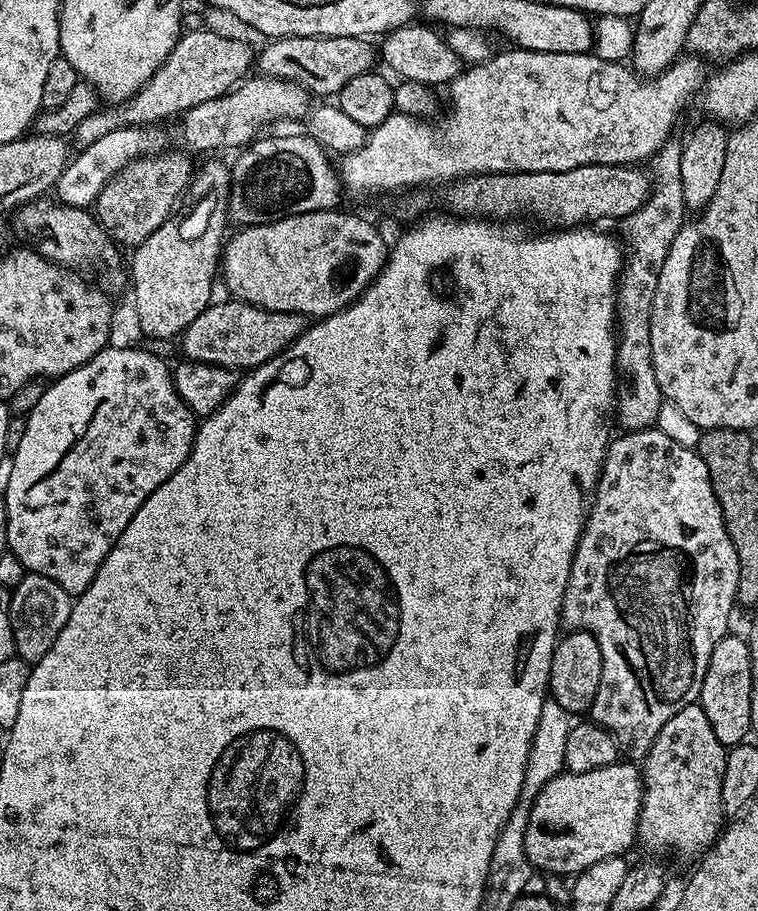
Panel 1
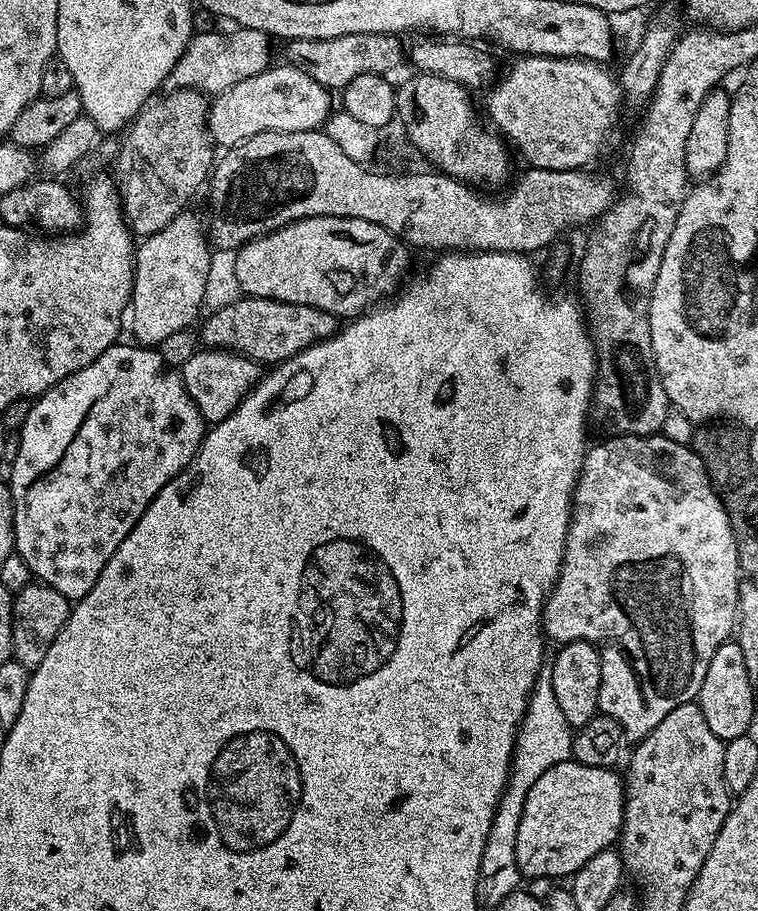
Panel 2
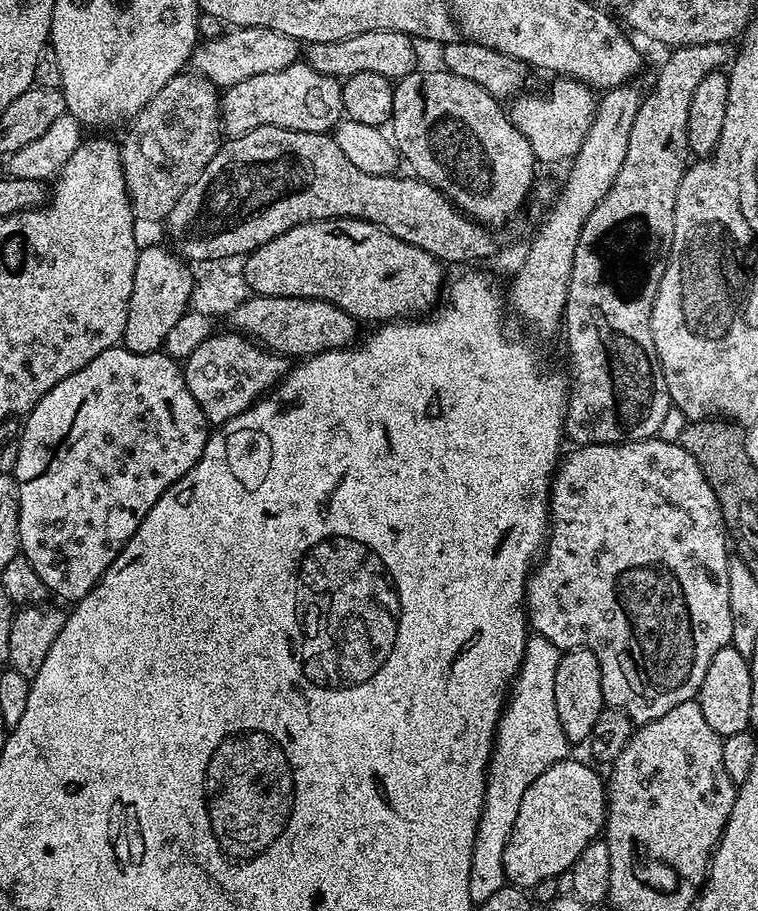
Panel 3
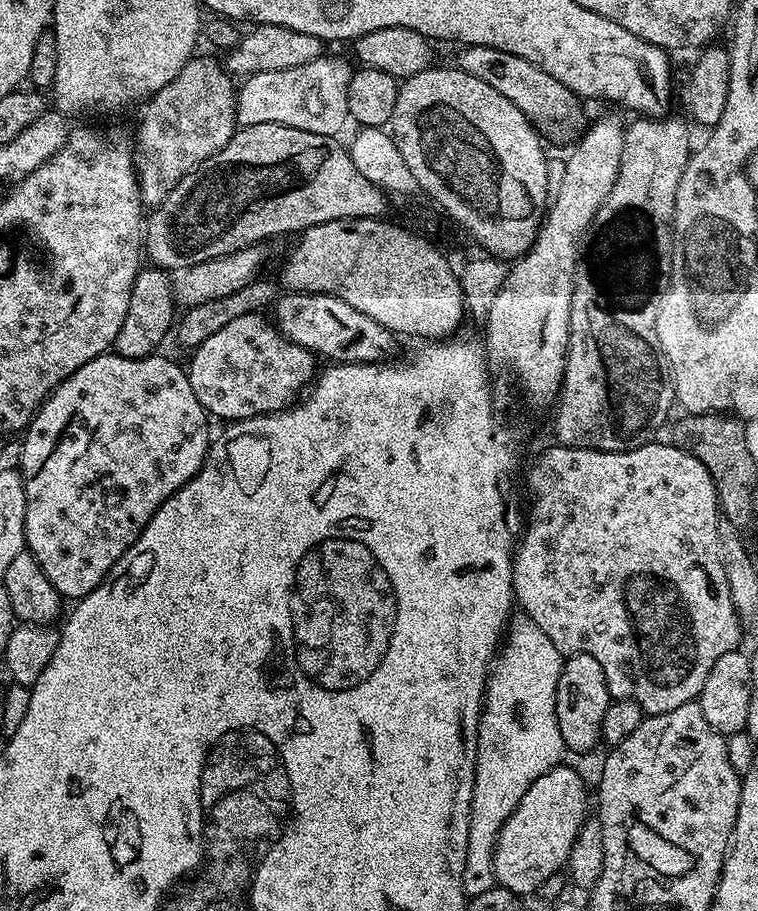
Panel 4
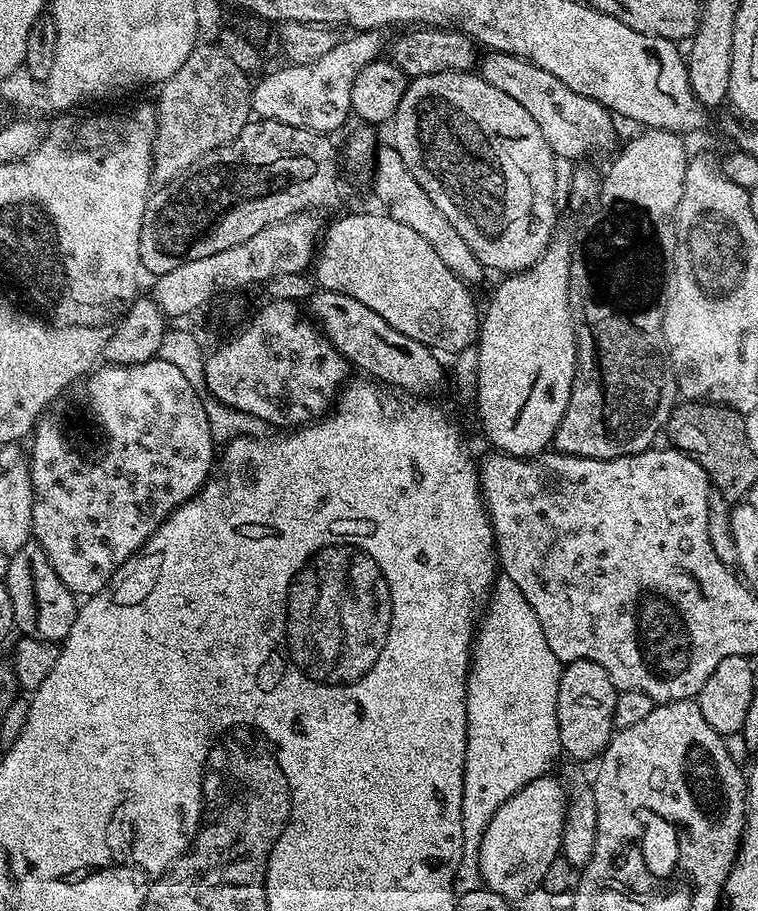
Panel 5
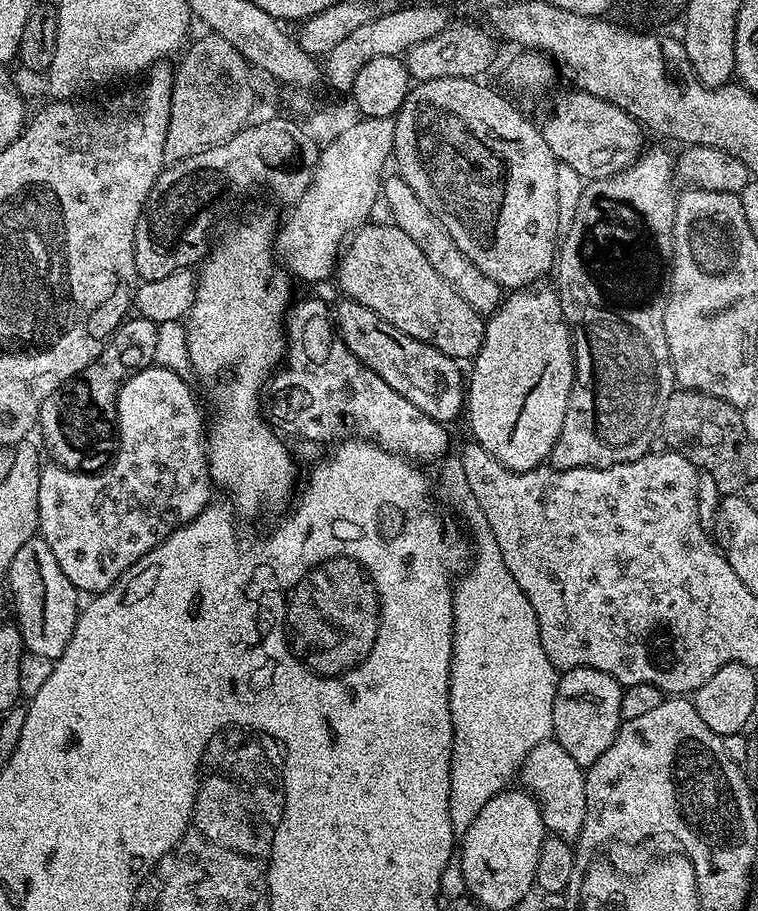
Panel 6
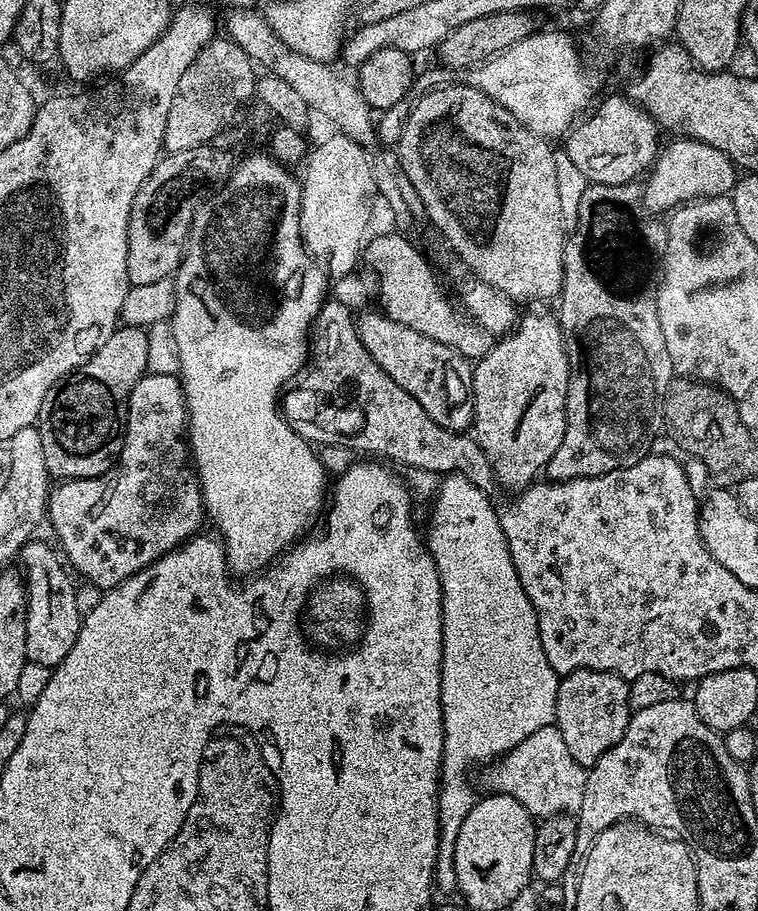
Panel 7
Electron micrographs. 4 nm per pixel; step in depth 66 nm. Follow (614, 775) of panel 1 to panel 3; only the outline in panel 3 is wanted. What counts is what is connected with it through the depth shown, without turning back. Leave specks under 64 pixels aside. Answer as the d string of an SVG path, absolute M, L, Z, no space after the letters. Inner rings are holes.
M575 758L559 760L538 774L538 778L530 782L526 794L522 794L522 806L518 806L518 818L514 818L514 830L510 834L510 842L506 842L504 855L504 874L509 885L532 890L543 880L562 877L563 872L565 875L572 869L578 854L586 850L588 843L605 831L605 816L608 812L606 780L591 768L591 763L588 764Z

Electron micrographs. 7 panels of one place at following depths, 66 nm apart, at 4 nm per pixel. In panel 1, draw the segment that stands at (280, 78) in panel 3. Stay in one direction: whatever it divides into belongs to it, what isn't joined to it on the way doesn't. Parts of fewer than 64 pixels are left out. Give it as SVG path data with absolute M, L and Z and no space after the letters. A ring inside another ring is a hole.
M263 74L254 76L241 80L232 91L225 92L210 102L202 102L183 113L179 121L180 136L189 148L189 153L212 154L215 153L212 152L215 148L240 150L257 139L259 132L256 131L271 120L296 120L299 116L300 119L307 117L310 111L310 94L302 85Z

